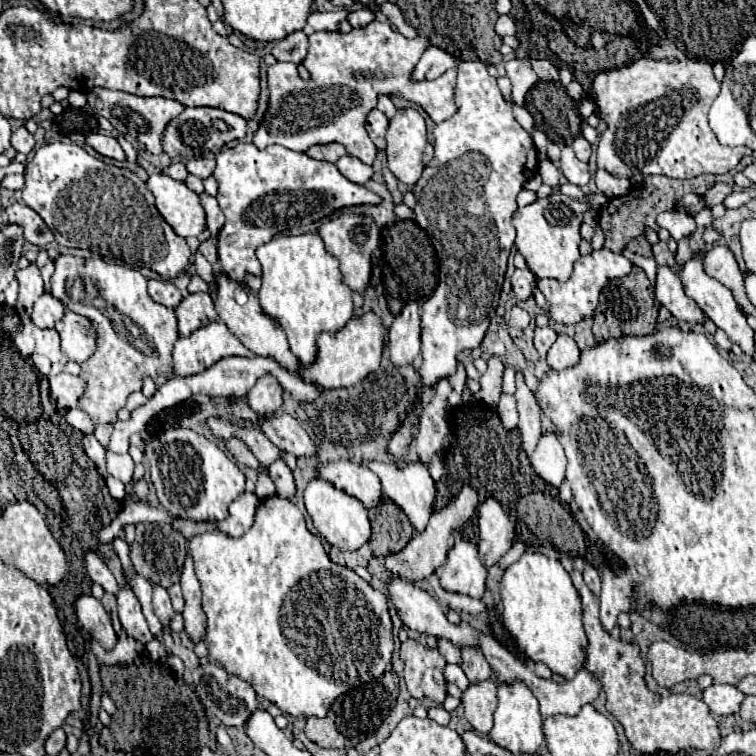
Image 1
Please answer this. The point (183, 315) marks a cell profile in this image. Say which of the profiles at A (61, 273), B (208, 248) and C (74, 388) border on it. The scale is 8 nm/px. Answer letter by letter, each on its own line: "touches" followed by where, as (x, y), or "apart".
A: touches (176, 322)
B: apart
C: apart

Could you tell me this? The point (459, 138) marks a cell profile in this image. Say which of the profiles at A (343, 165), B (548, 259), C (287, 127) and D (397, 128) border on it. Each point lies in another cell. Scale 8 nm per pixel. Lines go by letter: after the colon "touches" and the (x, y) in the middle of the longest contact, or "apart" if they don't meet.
A: apart
B: touches (513, 225)
C: touches (454, 98)
D: touches (419, 177)

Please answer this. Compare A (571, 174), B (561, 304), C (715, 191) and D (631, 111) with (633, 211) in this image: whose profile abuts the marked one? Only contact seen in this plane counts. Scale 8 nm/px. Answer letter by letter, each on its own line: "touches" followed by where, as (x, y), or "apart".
A: apart
B: touches (611, 250)
C: touches (719, 182)
D: touches (687, 178)

